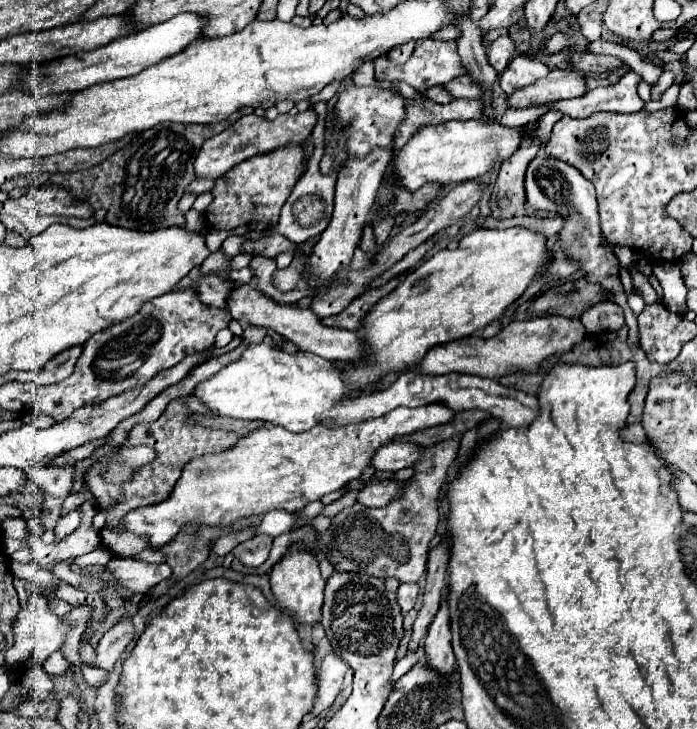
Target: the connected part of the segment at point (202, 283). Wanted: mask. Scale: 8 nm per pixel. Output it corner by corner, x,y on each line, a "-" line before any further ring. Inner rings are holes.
199,268
191,270
185,276
185,280
177,284
177,288
187,288
187,286
193,286
199,292
201,302
207,306
213,306
213,308
227,308
227,298
237,288
235,282
223,280
219,276
199,274

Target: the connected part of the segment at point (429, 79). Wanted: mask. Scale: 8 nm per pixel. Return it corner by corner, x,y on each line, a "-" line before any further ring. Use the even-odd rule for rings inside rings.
427,38
425,42
415,42
415,50
405,64
397,64
397,62
389,60
387,54
381,54
381,58
375,60
375,80
407,82
417,92
425,92
431,86
447,84
447,82
451,82
453,78
459,78
459,76
465,76
465,68
461,66
461,58
459,58
454,40
444,41

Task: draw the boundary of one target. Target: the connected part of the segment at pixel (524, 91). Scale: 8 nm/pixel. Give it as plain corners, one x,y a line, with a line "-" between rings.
551,70
545,78
537,80
533,86
521,88
507,96
509,108
529,108
535,102
553,102
565,98
581,98
587,94
587,78
575,70

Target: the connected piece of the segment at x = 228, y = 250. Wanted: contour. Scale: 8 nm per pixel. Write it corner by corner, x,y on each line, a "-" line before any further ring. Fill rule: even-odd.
232,235
228,237
223,245
222,249
226,258
233,258
240,253
242,244
247,240
245,236

